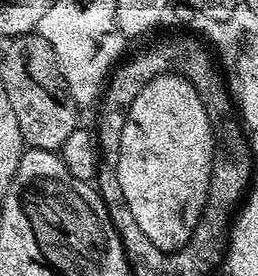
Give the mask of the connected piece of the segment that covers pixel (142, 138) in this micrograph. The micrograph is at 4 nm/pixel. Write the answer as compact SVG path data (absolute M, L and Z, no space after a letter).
M162 74L152 79L143 90L139 90L139 94L135 94L135 102L131 102L131 106L125 110L117 163L121 194L143 234L165 253L179 251L185 246L195 230L195 224L199 222L209 193L214 143L207 110L195 88L180 74Z

